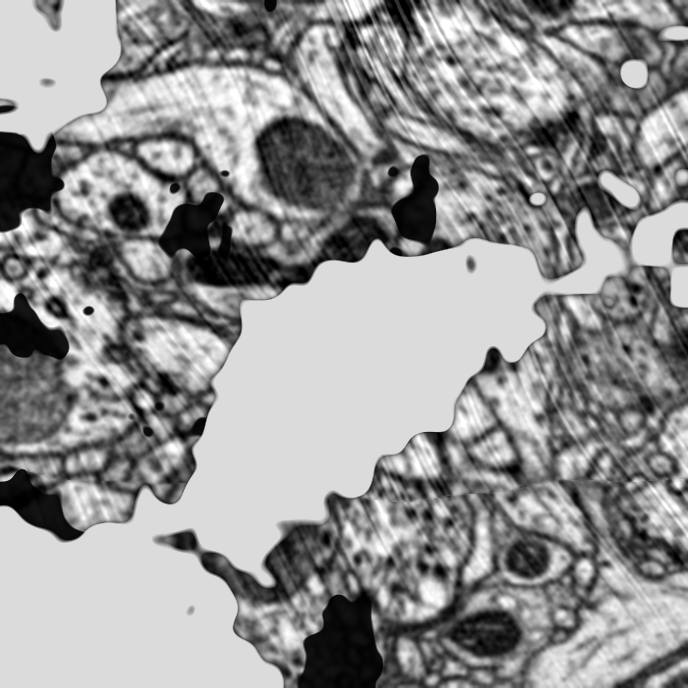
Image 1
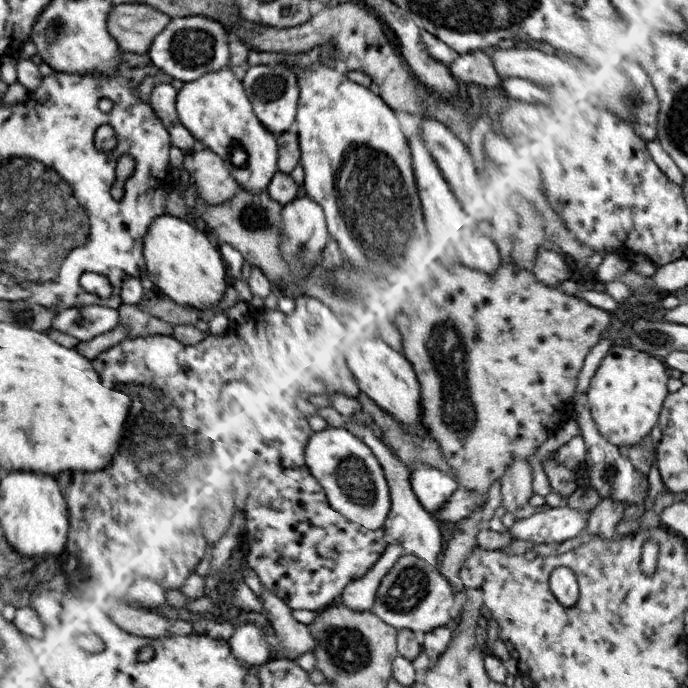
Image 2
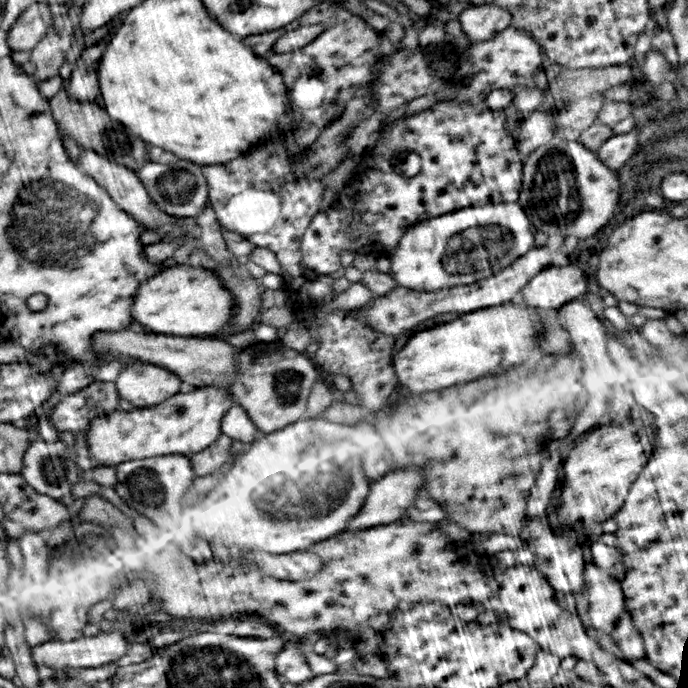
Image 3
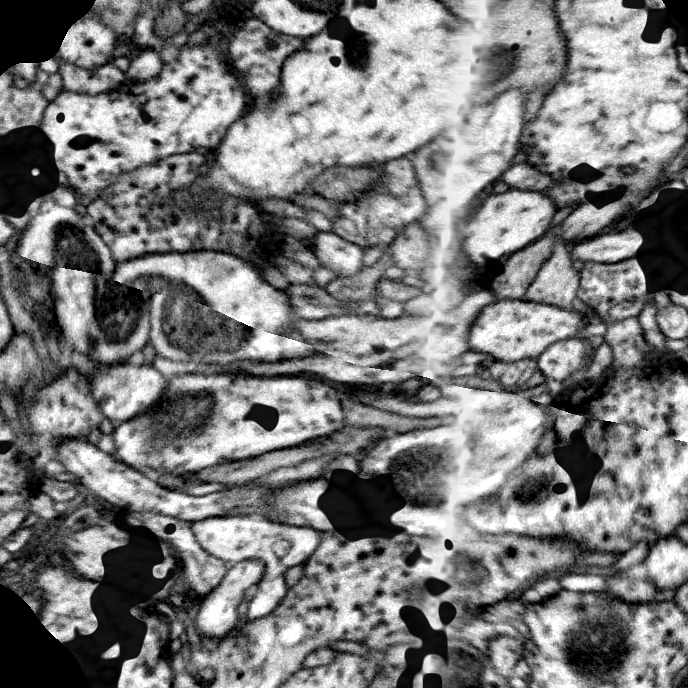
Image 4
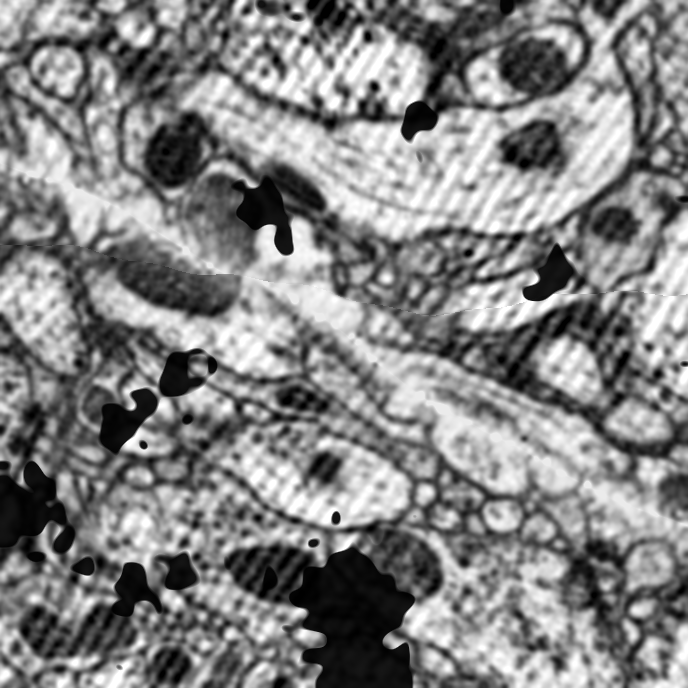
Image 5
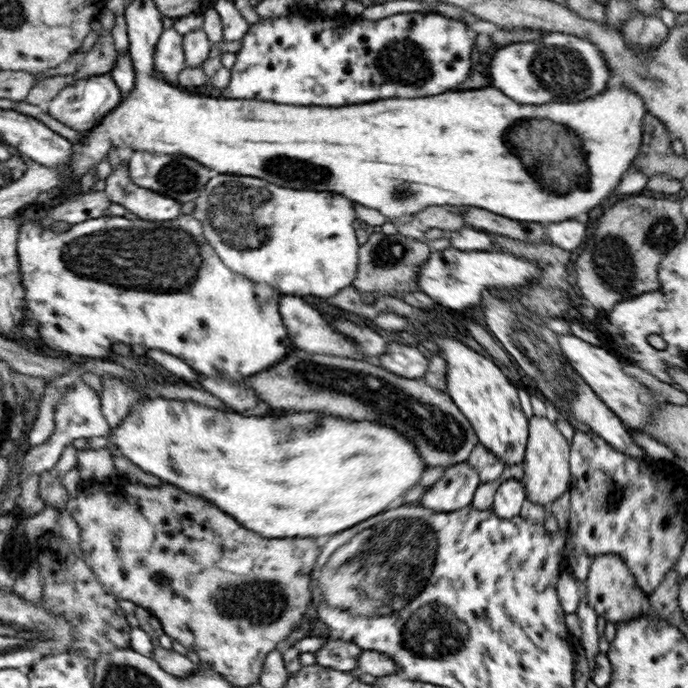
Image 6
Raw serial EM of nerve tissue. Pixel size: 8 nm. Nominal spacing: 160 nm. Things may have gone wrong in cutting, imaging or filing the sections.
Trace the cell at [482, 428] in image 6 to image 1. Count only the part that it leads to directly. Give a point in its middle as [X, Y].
[100, 190]

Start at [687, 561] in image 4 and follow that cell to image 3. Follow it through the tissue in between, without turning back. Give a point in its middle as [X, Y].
[88, 652]

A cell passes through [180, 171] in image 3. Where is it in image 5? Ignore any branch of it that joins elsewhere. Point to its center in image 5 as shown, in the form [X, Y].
[512, 261]

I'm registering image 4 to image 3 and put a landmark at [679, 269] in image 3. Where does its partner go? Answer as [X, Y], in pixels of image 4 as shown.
[27, 441]

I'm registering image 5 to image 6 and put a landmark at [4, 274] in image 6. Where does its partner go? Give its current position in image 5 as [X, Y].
[47, 286]

